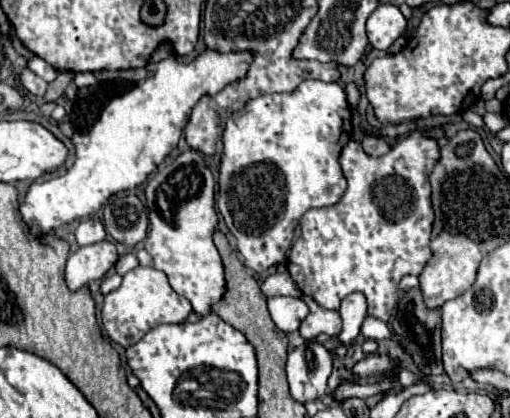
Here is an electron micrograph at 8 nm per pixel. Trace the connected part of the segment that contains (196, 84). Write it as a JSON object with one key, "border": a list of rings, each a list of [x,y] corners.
{"border":[[[205,49],[191,63],[181,63],[173,55],[169,55],[167,59],[159,61],[159,63],[153,63],[153,67],[157,67],[155,75],[147,77],[147,81],[143,85],[137,85],[135,89],[127,91],[125,95],[115,97],[103,109],[99,121],[93,125],[93,129],[89,133],[74,133],[73,143],[77,147],[77,159],[75,159],[73,167],[65,175],[47,179],[43,183],[33,183],[29,187],[27,199],[21,205],[25,223],[35,233],[53,233],[53,229],[63,223],[69,223],[69,221],[81,219],[81,217],[91,217],[93,213],[97,213],[103,207],[103,203],[113,193],[135,189],[137,185],[141,185],[147,179],[147,175],[153,173],[165,161],[169,151],[173,147],[177,147],[179,137],[181,137],[185,125],[189,123],[193,105],[197,105],[197,101],[201,97],[217,95],[229,83],[243,79],[247,75],[251,61],[253,61],[253,51],[233,51],[233,53],[223,55],[219,51]]]}

